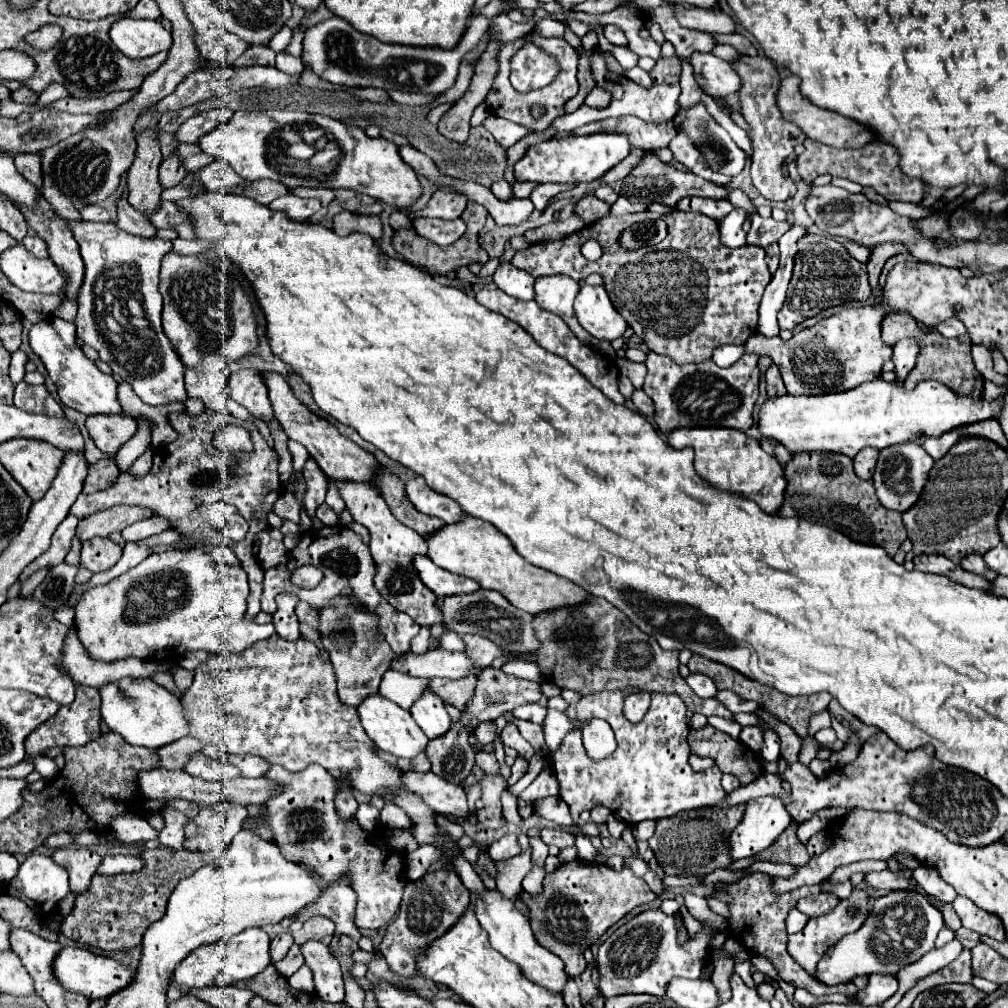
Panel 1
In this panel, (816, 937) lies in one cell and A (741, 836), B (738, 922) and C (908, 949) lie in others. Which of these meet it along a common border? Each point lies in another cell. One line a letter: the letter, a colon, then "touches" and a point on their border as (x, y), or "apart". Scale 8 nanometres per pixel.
A: apart
B: touches (795, 958)
C: touches (843, 936)

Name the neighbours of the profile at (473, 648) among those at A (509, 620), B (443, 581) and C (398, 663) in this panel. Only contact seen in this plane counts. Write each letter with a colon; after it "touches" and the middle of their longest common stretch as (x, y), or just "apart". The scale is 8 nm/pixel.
A: touches (487, 639)
B: apart
C: touches (471, 660)

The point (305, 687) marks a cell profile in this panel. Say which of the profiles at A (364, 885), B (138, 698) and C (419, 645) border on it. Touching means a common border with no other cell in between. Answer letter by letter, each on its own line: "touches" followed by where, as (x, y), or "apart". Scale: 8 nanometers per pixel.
A: touches (305, 768)
B: touches (183, 711)
C: apart

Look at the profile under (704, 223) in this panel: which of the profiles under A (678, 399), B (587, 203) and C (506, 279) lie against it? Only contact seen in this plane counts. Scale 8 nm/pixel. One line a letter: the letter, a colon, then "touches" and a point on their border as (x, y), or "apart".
A: touches (675, 362)
B: touches (599, 218)
C: touches (522, 269)

